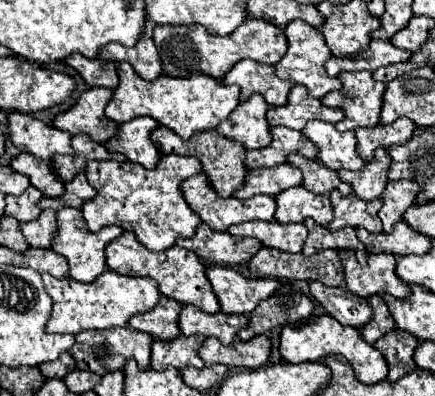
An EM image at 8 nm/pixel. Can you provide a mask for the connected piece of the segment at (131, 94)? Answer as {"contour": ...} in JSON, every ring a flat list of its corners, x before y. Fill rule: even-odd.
{"contour":[[120,62,118,76,120,86,114,90,114,96,106,106,106,116,116,124,130,122,138,116,152,116,162,126,174,130,182,140,188,140,194,132,216,128,240,102,240,88,234,88,234,84,226,86,220,80,204,74,190,78,158,76,156,80,148,82,142,80,128,62]]}

